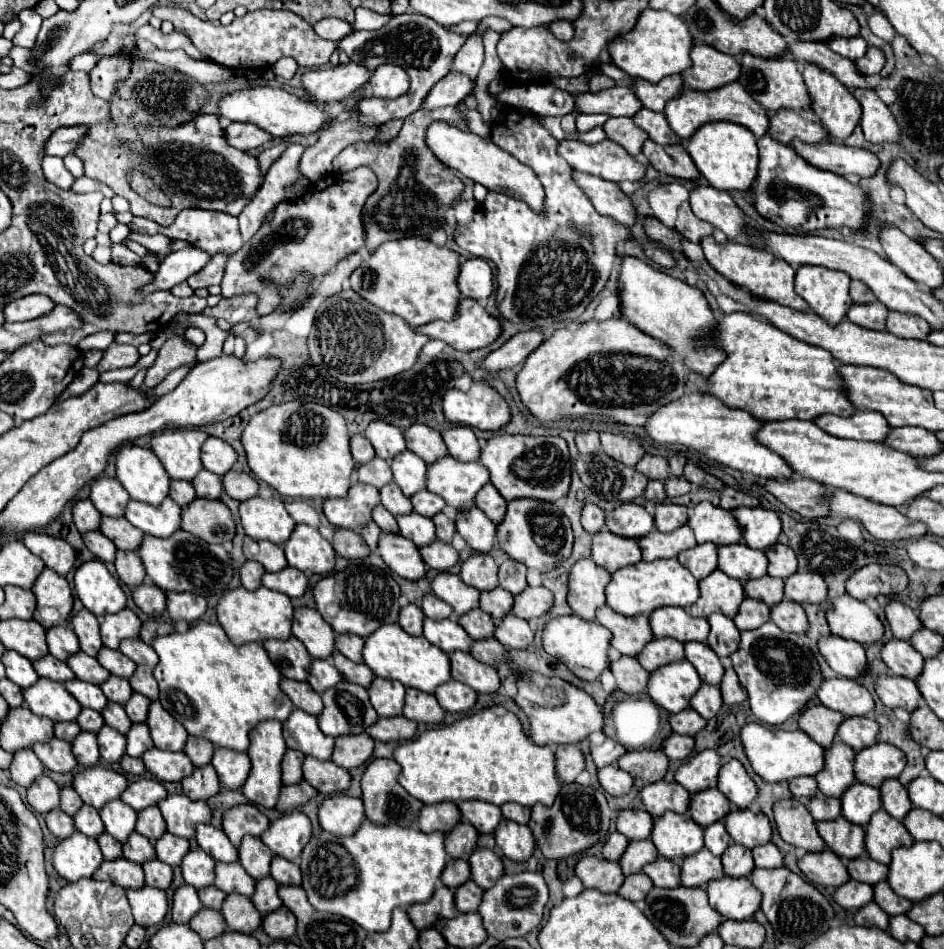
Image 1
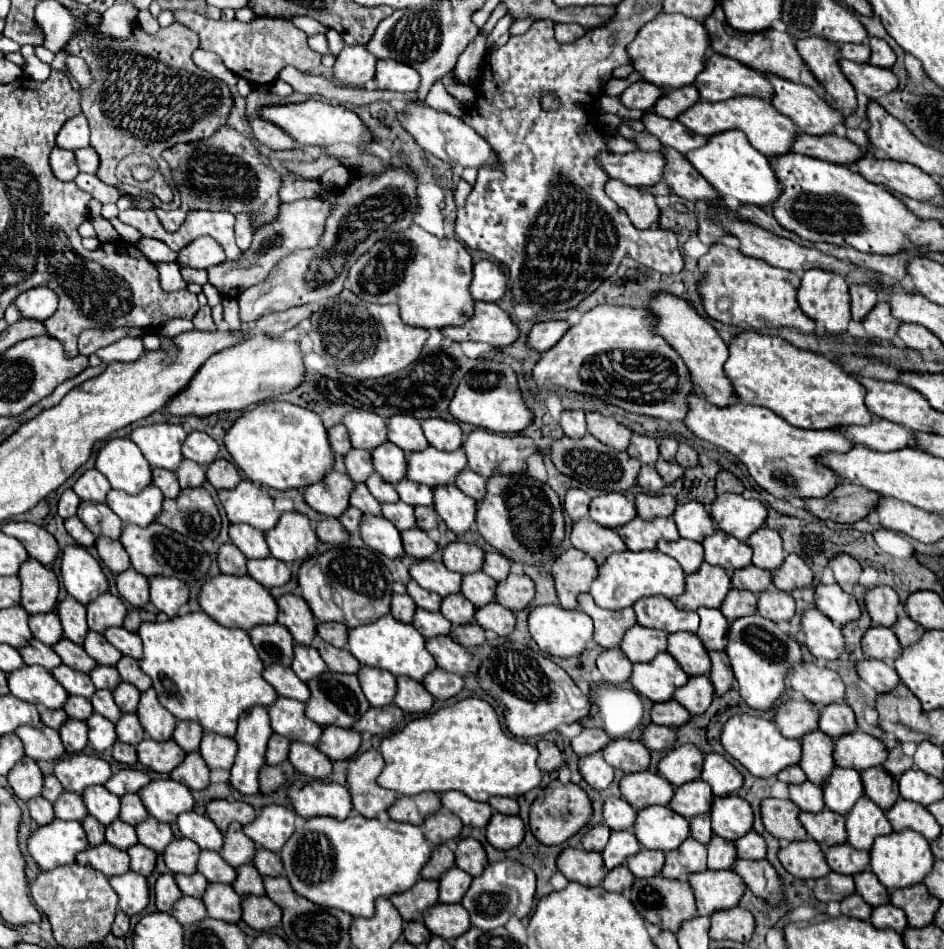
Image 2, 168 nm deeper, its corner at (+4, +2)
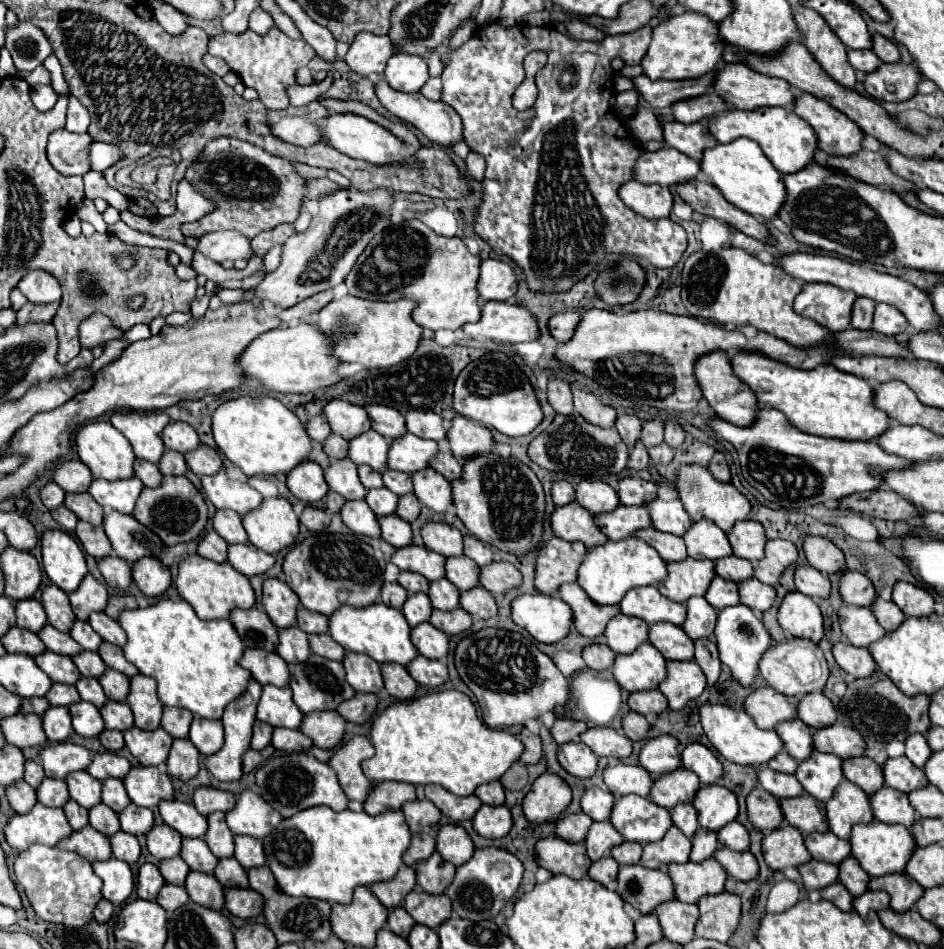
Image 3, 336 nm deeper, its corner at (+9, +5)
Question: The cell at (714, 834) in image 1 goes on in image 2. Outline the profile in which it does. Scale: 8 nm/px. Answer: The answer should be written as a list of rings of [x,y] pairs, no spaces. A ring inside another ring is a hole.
[[[709,814],[693,816],[693,818],[689,820],[689,828],[691,828],[691,836],[693,836],[697,842],[701,842],[701,844],[707,844],[707,840],[711,840],[711,836],[713,836]]]

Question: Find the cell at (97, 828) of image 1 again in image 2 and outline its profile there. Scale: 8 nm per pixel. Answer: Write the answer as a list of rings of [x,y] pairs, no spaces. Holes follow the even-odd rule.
[[[61,792],[59,800],[53,804],[55,810],[55,818],[59,820],[83,820],[83,816],[87,816],[87,810],[83,808],[81,802],[81,794],[77,792]]]

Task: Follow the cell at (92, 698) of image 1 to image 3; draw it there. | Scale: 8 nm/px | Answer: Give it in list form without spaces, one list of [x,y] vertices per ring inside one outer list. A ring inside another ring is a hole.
[[[46,651],[36,659],[36,665],[54,681],[54,683],[66,683],[66,685],[76,685],[76,681],[80,679],[78,667],[74,665],[74,661],[70,657],[64,655],[56,655],[52,651]]]

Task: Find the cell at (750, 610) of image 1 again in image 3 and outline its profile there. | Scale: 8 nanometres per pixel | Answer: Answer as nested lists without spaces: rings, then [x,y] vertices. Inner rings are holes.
[[[714,577],[714,581],[710,583],[710,589],[706,593],[706,601],[718,611],[726,609],[730,605],[738,605],[740,603],[738,585],[734,581],[726,581],[722,577]]]

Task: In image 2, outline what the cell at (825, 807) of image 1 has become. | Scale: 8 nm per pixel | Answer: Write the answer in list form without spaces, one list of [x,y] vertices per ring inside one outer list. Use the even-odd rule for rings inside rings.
[[[809,780],[803,784],[791,784],[789,798],[805,812],[821,812],[825,808],[823,792],[819,792],[819,786],[811,784]]]

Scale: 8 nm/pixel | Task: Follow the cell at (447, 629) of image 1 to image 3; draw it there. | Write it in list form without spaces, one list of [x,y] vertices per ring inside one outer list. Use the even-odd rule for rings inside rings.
[[[414,593],[408,597],[408,601],[402,607],[402,613],[408,621],[410,627],[416,627],[420,623],[430,621],[430,613],[432,613],[432,605],[430,605],[430,597],[424,593]]]

